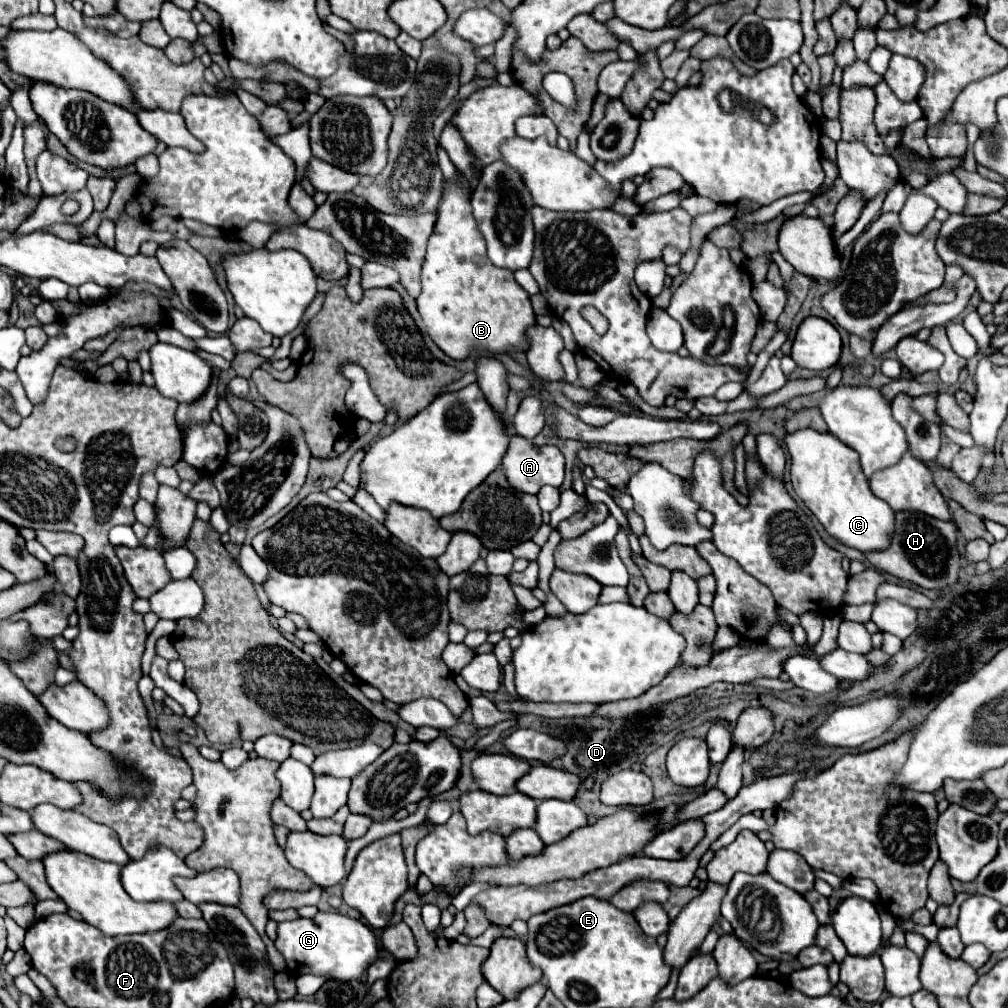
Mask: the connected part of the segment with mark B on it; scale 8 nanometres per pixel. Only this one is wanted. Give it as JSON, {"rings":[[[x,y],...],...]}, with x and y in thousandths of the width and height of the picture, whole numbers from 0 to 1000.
{"rings":[[[454,170],[454,182],[442,180],[440,182],[440,193],[435,203],[435,219],[431,225],[431,231],[425,239],[425,251],[419,265],[419,289],[413,297],[415,311],[421,318],[421,330],[427,332],[427,336],[450,358],[460,358],[466,354],[468,348],[478,348],[480,352],[500,352],[508,348],[524,348],[524,334],[522,326],[532,322],[532,313],[528,309],[526,293],[512,281],[510,271],[504,267],[490,265],[488,259],[484,259],[480,235],[476,235],[476,229],[472,227],[472,219],[468,219],[468,207],[464,203],[466,199],[466,182],[462,176]]]}

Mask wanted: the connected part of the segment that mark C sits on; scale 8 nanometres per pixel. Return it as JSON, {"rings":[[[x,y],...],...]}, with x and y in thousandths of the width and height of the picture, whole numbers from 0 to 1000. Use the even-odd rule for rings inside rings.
{"rings":[[[792,426],[790,430],[780,430],[778,439],[786,453],[786,483],[798,501],[812,513],[817,525],[833,539],[855,549],[879,545],[887,523],[887,507],[863,487],[861,475],[853,465],[851,449],[833,439],[825,430],[813,430],[810,426]]]}

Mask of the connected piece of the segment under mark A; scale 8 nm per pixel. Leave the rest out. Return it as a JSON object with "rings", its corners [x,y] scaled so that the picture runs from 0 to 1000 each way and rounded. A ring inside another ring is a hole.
{"rings":[[[508,432],[504,447],[498,455],[498,465],[502,467],[502,473],[508,483],[512,483],[518,489],[532,491],[538,481],[550,481],[550,483],[558,481],[558,477],[560,477],[560,451],[556,449],[554,443],[548,443],[548,441],[534,443],[520,434]]]}

